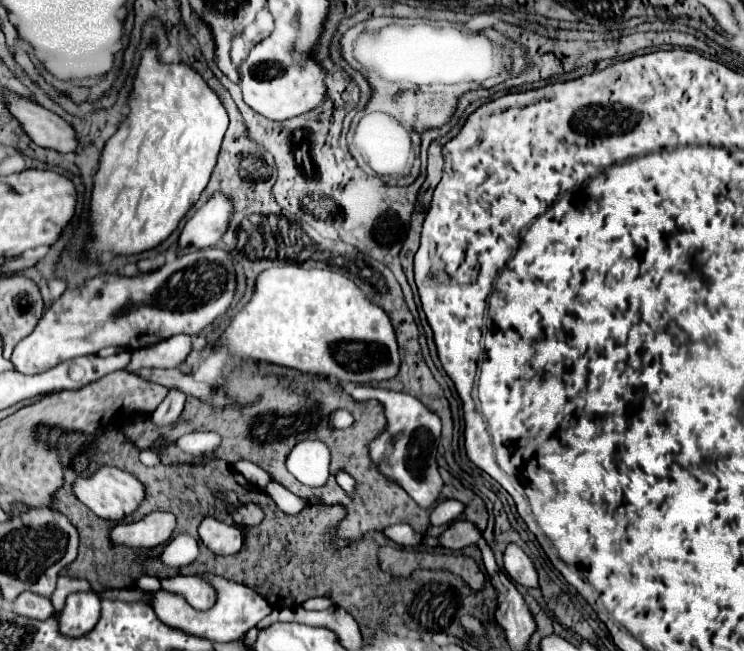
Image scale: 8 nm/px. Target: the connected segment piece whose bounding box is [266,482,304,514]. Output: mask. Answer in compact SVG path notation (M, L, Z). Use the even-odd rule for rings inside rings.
M270 482L266 486L266 492L276 502L276 506L286 514L298 514L304 508L304 502L298 496L288 492L284 486L278 486L276 482Z

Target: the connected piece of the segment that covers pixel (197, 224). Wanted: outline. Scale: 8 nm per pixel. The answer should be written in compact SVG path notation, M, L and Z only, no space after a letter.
M214 194L202 208L194 212L194 216L186 222L178 246L194 246L194 248L210 248L216 246L222 234L228 228L232 214L232 204L224 194Z

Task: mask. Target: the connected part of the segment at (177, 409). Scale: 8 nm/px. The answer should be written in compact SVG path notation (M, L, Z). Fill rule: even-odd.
M170 390L168 396L164 398L164 402L154 410L154 414L150 416L150 420L156 426L168 426L168 424L176 424L182 408L184 408L184 394L180 390Z

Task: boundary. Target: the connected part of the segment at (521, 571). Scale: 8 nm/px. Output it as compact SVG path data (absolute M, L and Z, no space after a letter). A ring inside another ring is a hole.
M508 544L506 552L504 552L504 568L508 572L508 576L526 586L526 588L532 588L532 586L538 586L538 574L534 570L534 564L532 560L524 554L524 550L516 544Z

